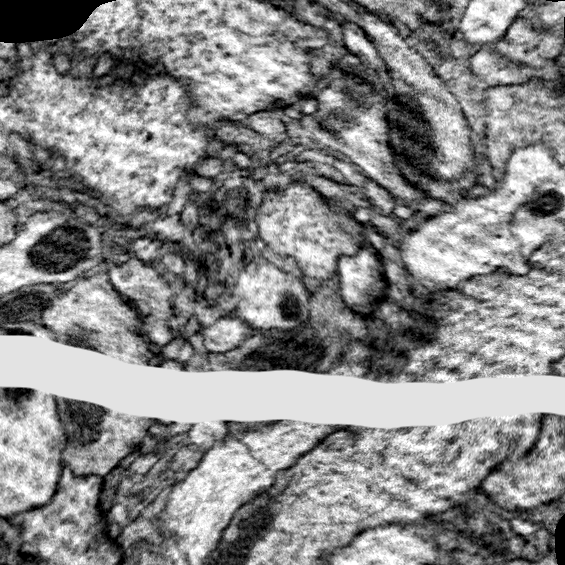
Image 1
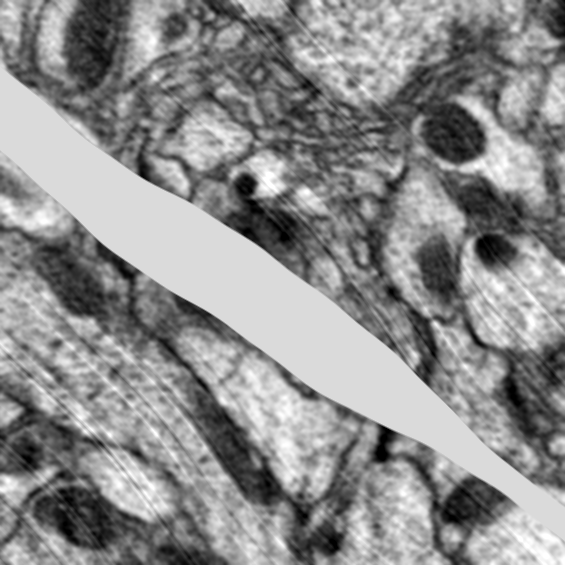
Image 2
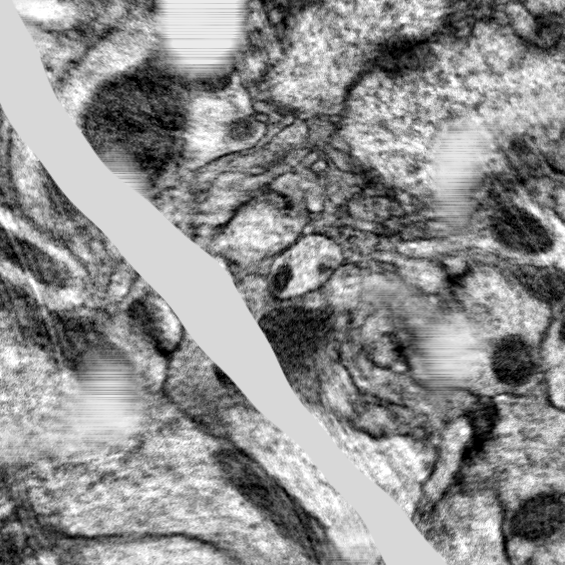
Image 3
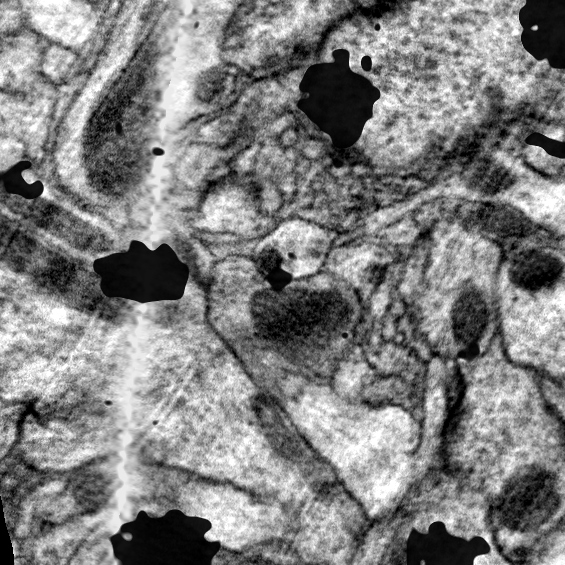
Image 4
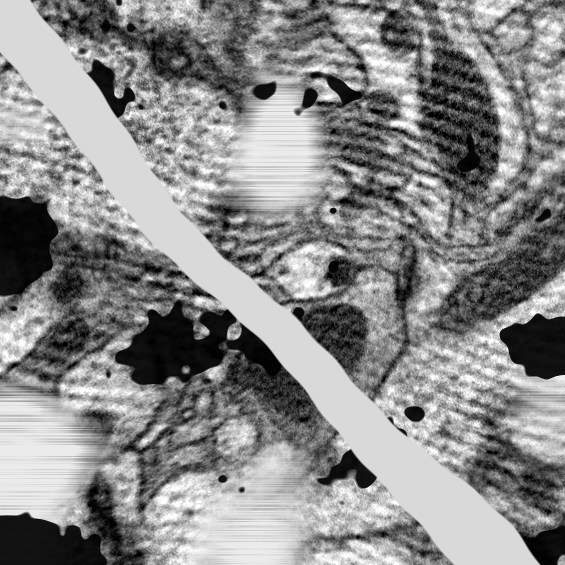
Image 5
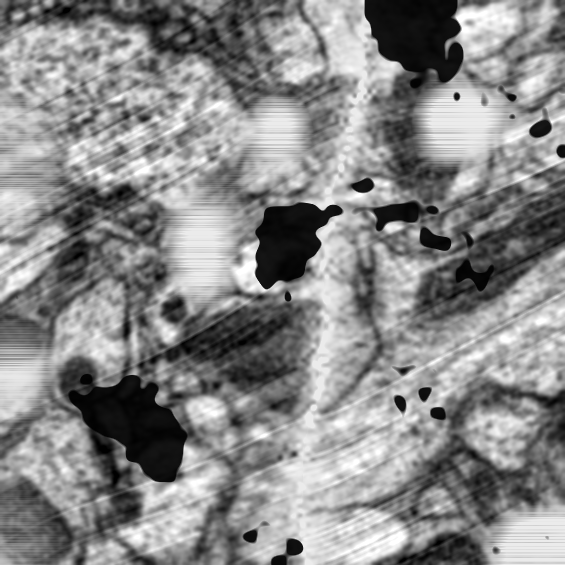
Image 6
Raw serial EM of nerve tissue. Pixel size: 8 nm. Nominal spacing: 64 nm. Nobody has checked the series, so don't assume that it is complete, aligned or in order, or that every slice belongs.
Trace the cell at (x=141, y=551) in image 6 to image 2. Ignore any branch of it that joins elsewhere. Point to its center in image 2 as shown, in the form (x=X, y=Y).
(x=303, y=439)

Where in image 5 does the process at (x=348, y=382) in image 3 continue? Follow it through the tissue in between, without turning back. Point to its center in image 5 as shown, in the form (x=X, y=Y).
(x=235, y=440)

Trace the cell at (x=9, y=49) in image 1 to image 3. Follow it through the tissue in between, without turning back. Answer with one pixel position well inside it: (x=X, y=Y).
(x=526, y=25)

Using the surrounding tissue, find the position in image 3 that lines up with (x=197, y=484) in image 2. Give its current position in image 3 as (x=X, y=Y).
(x=248, y=549)

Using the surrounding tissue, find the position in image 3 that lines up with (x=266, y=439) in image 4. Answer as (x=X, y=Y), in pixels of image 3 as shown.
(x=235, y=489)

